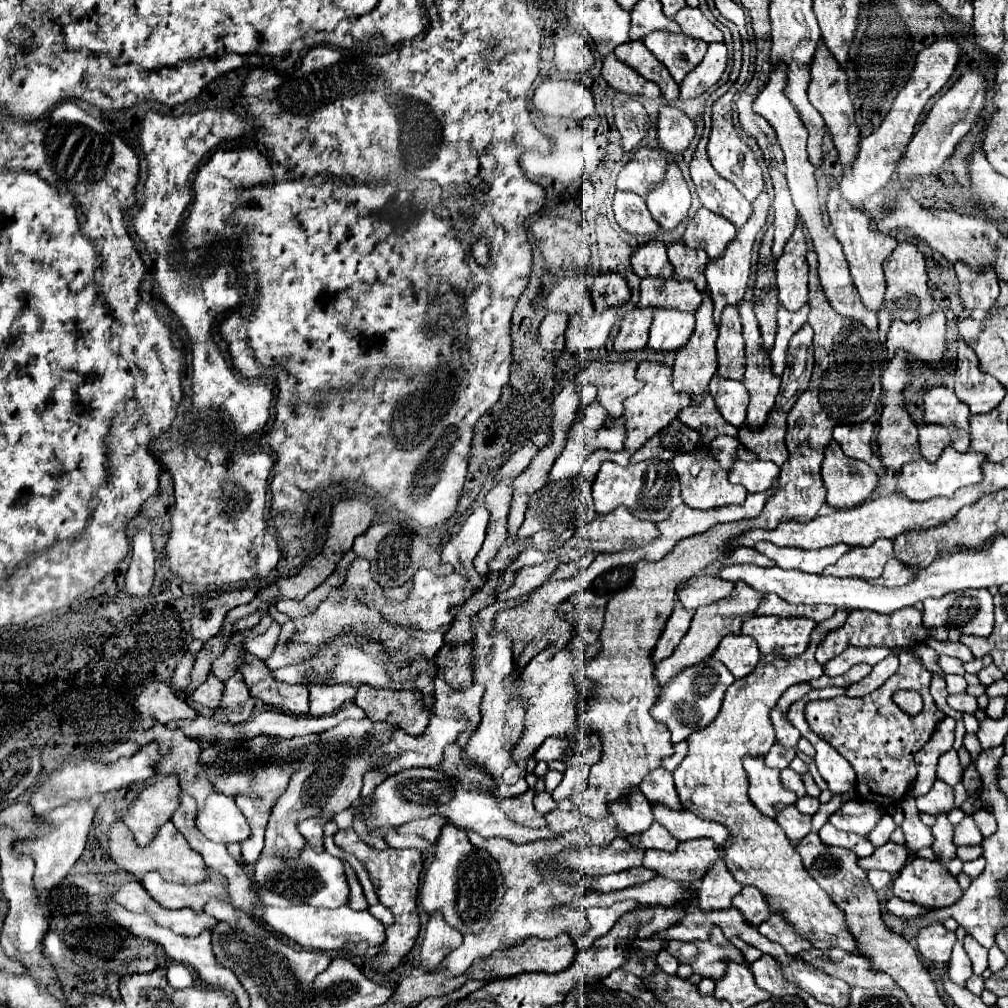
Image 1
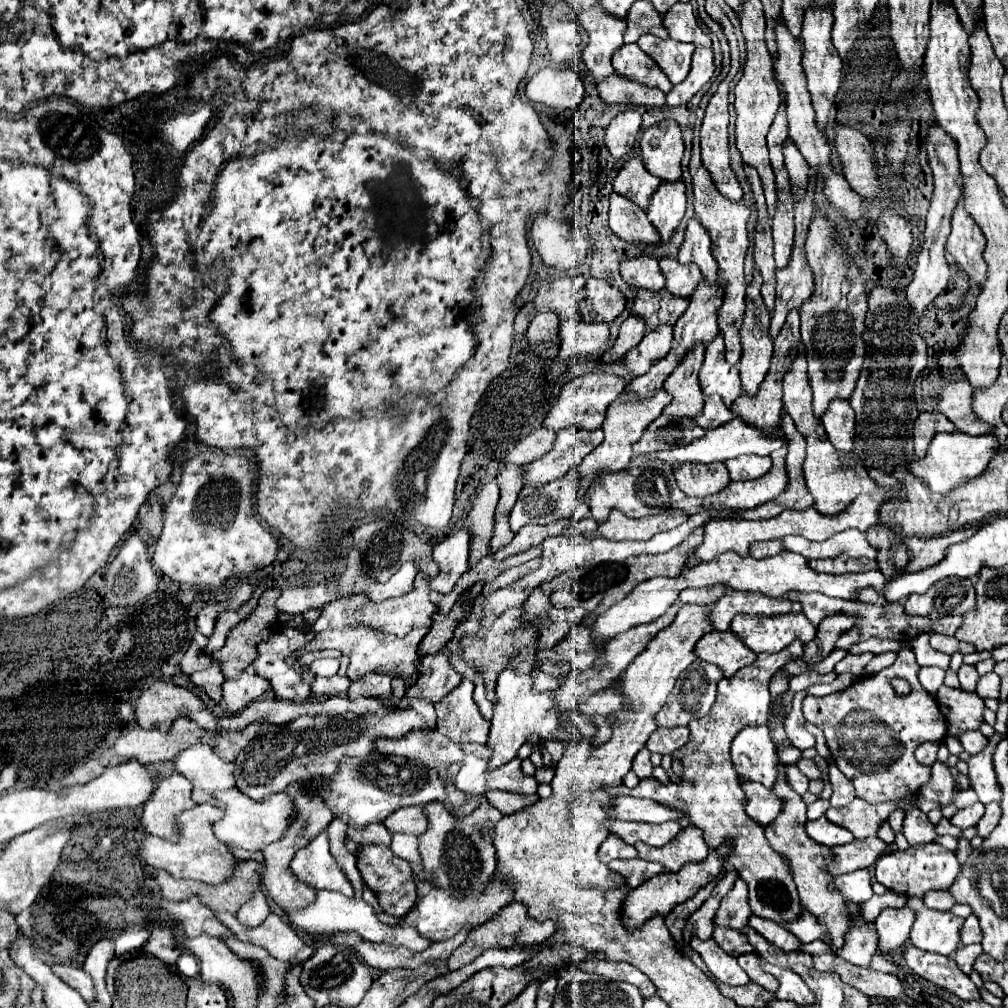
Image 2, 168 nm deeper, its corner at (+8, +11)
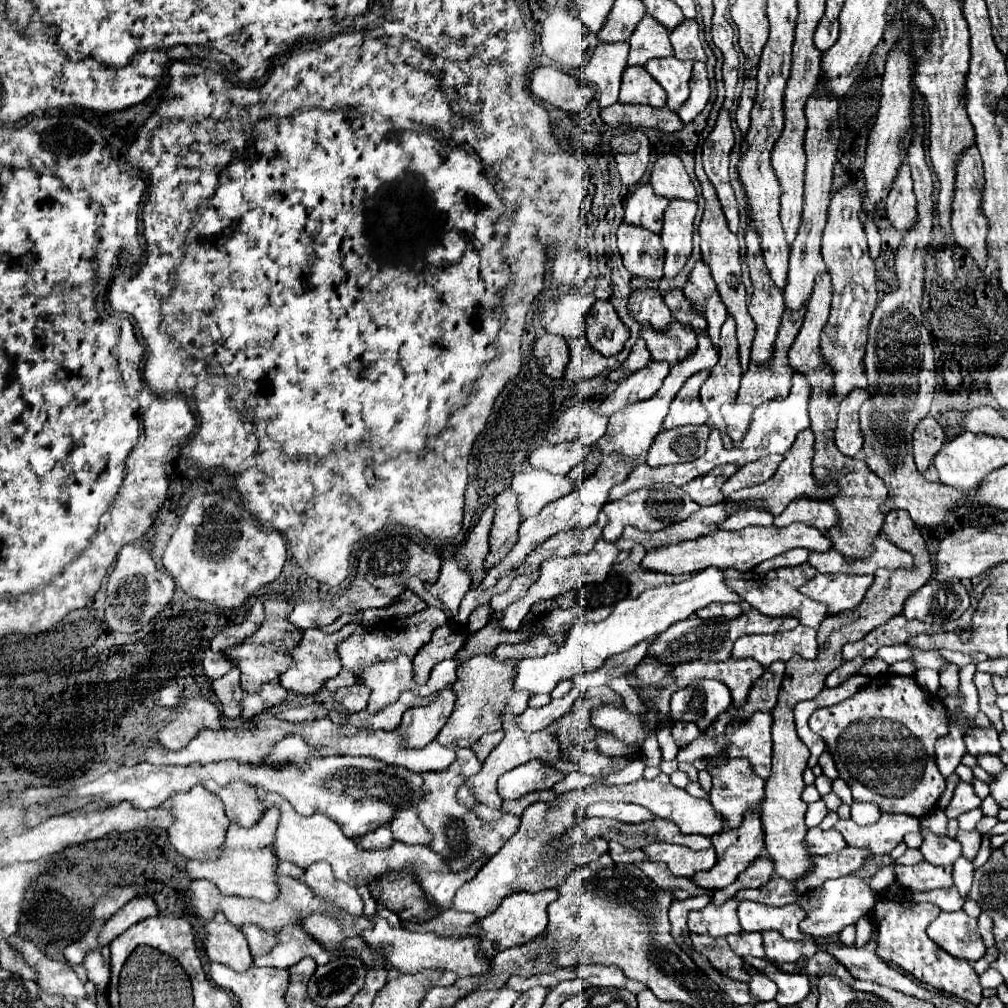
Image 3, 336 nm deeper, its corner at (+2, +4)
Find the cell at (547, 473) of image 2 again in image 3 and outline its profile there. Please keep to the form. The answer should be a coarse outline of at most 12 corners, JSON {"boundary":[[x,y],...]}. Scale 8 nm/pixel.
{"boundary":[[524,471],[512,479],[522,517],[568,495],[568,477]]}

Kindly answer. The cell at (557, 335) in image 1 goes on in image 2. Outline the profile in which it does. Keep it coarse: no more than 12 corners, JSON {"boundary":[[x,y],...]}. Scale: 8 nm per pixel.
{"boundary":[[540,312],[526,338],[536,354],[554,358],[560,348],[558,316]]}

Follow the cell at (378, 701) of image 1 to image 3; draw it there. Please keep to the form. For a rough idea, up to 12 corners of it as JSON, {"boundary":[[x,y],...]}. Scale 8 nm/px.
{"boundary":[[364,685],[334,691],[336,701],[358,713],[366,707],[370,691]]}

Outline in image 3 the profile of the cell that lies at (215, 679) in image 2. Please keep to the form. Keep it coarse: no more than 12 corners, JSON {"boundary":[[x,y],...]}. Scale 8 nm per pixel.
{"boundary":[[240,671],[212,681],[226,717],[240,717]]}

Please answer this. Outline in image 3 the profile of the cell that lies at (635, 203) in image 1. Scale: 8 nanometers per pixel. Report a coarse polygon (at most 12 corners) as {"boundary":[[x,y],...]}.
{"boundary":[[622,223],[618,249],[632,277],[662,277],[658,235]]}

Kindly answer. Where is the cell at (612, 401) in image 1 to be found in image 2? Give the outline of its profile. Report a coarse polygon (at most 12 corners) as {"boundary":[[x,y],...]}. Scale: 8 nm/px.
{"boundary":[[610,372],[566,382],[544,426],[596,430],[626,380]]}

